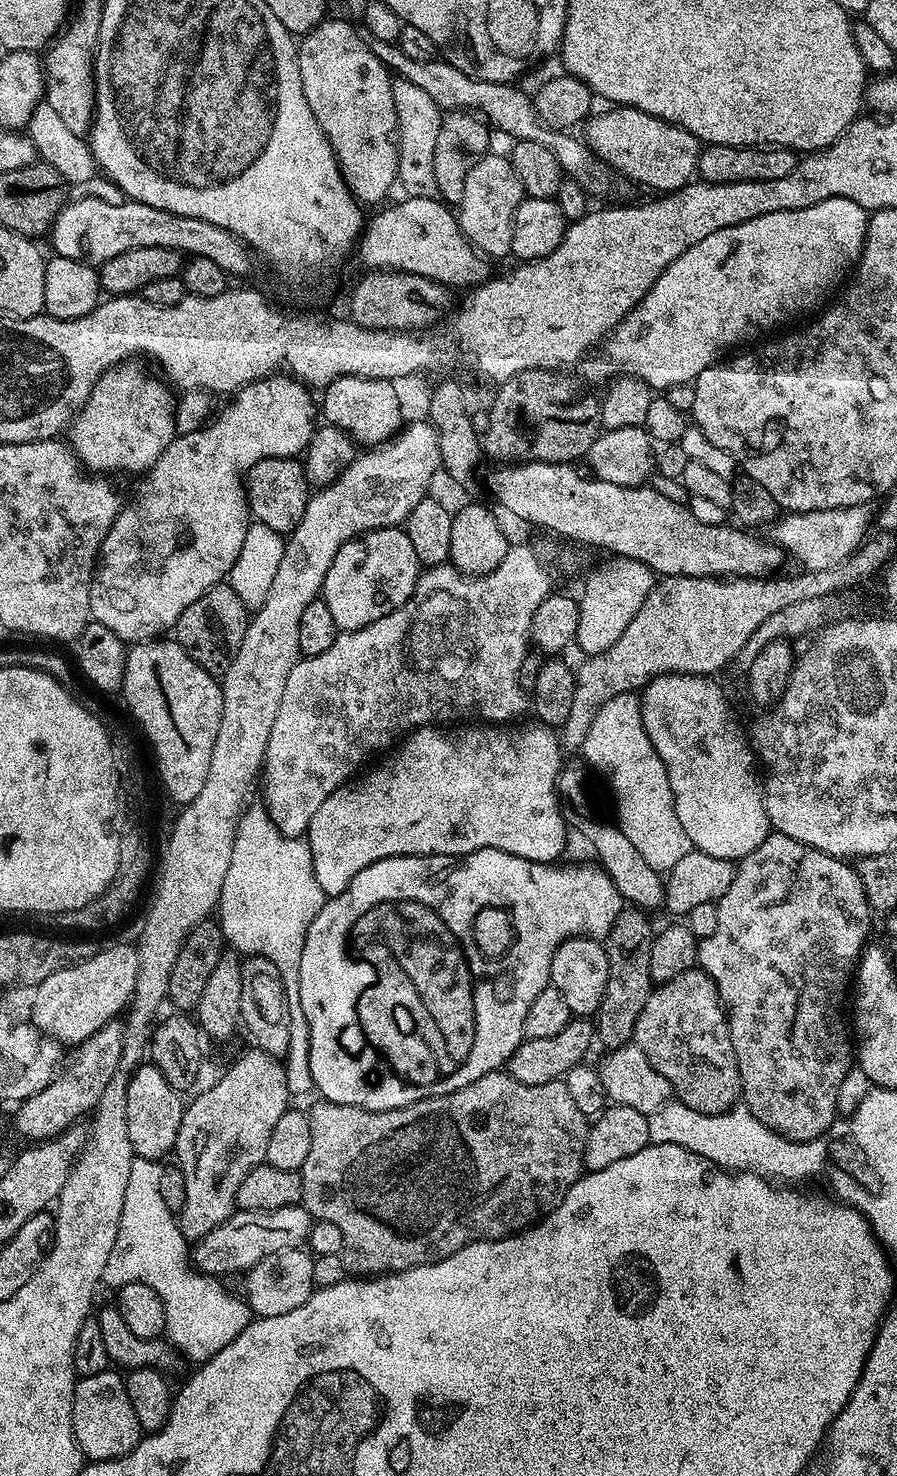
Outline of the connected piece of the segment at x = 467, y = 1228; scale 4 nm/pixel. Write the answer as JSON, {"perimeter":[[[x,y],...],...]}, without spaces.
{"perimeter":[[[497,1070],[478,1078],[478,1082],[470,1082],[470,1086],[462,1086],[462,1090],[431,1096],[410,1106],[377,1112],[323,1098],[317,1101],[313,1108],[307,1109],[310,1122],[310,1154],[306,1154],[306,1162],[299,1170],[302,1178],[302,1205],[313,1221],[334,1222],[334,1226],[342,1230],[345,1269],[364,1278],[375,1278],[389,1272],[401,1272],[414,1266],[433,1264],[479,1240],[501,1240],[507,1236],[515,1236],[517,1232],[537,1224],[543,1216],[550,1215],[562,1202],[562,1198],[566,1198],[566,1190],[570,1190],[570,1186],[574,1186],[574,1182],[578,1182],[586,1171],[584,1147],[590,1120],[582,1114],[582,1110],[578,1110],[578,1105],[574,1103],[570,1090],[566,1090],[563,1080],[546,1082],[542,1086],[528,1086],[514,1079],[508,1071]]]}

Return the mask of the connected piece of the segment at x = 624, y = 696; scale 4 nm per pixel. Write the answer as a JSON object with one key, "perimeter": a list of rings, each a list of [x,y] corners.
{"perimeter":[[[626,692],[611,698],[594,718],[582,756],[595,771],[597,768],[604,775],[612,791],[612,804],[616,807],[614,820],[622,834],[630,838],[638,854],[650,862],[655,872],[667,874],[681,858],[686,858],[686,854],[693,851],[693,847],[690,838],[686,838],[686,830],[682,830],[682,822],[678,822],[670,780],[666,778],[666,766],[650,742],[642,716],[641,701],[633,693]]]}

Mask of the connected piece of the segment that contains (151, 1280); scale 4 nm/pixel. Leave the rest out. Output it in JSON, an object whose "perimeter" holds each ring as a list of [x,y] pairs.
{"perimeter":[[[133,1155],[130,1178],[126,1182],[126,1198],[122,1198],[122,1218],[118,1222],[118,1238],[114,1250],[106,1258],[102,1281],[112,1290],[130,1282],[142,1282],[162,1298],[166,1306],[167,1343],[181,1357],[195,1362],[208,1360],[218,1350],[230,1346],[250,1323],[250,1309],[239,1295],[227,1292],[215,1275],[205,1275],[190,1266],[190,1248],[184,1239],[177,1213],[166,1206],[161,1195],[161,1179],[165,1165],[159,1160]]]}

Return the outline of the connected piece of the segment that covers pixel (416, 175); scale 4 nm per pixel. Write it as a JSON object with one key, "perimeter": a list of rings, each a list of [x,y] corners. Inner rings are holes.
{"perimeter":[[[399,76],[393,79],[392,93],[399,150],[399,187],[404,188],[403,193],[407,196],[433,196],[437,193],[437,179],[434,178],[434,147],[437,146],[437,132],[444,117],[442,109],[423,88]]]}

